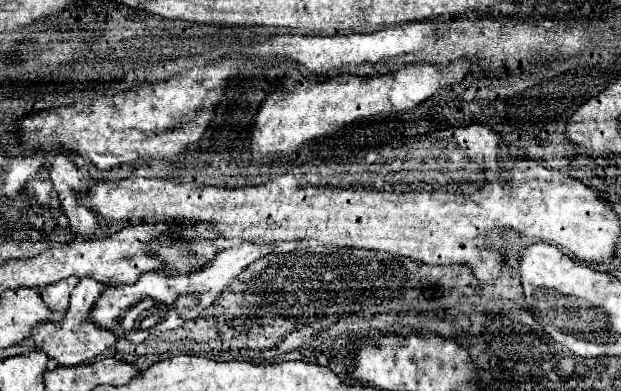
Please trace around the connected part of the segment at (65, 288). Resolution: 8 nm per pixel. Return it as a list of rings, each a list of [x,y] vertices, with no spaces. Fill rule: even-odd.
[[[68,277],[68,279],[58,281],[58,285],[42,287],[42,297],[46,297],[46,305],[50,305],[50,309],[54,309],[54,321],[52,323],[62,321],[62,317],[68,313],[70,293],[78,285],[78,281],[80,281],[78,277]]]

